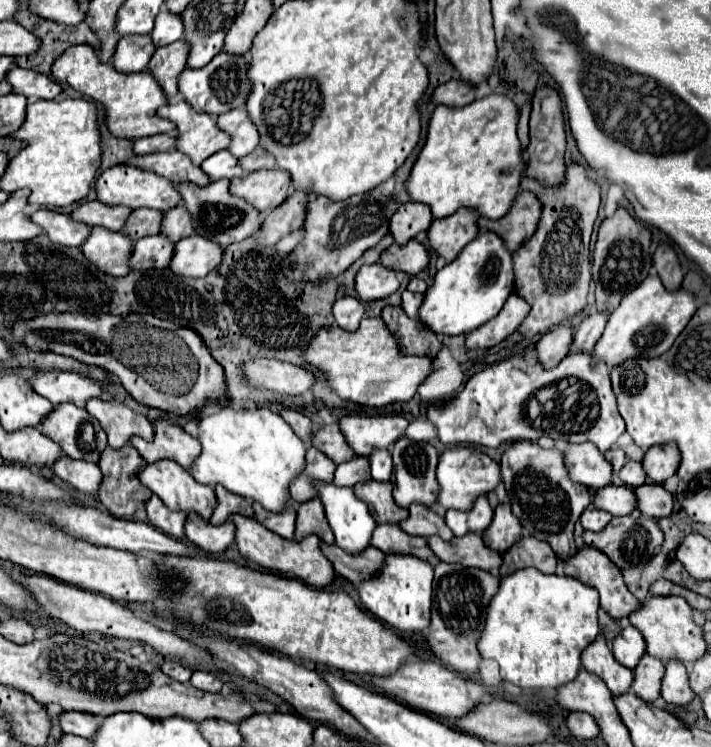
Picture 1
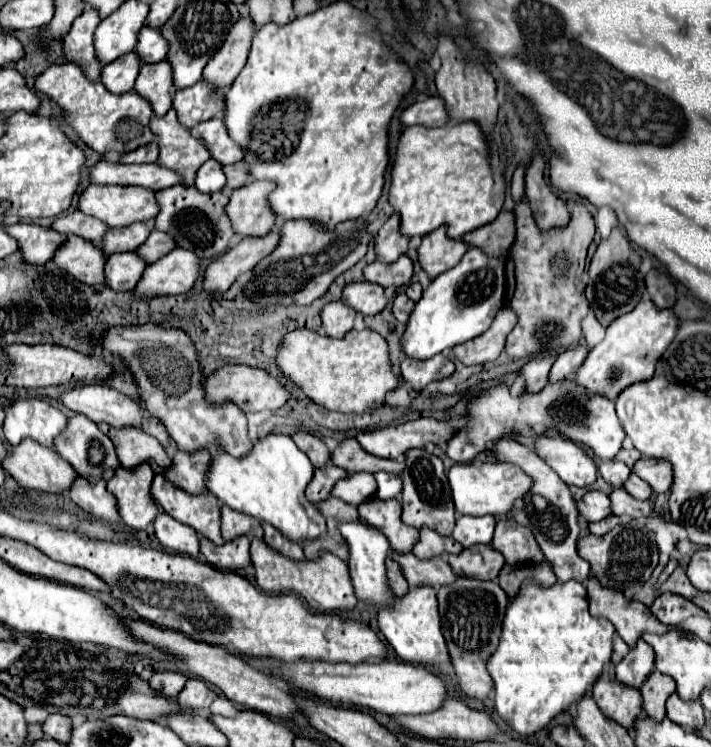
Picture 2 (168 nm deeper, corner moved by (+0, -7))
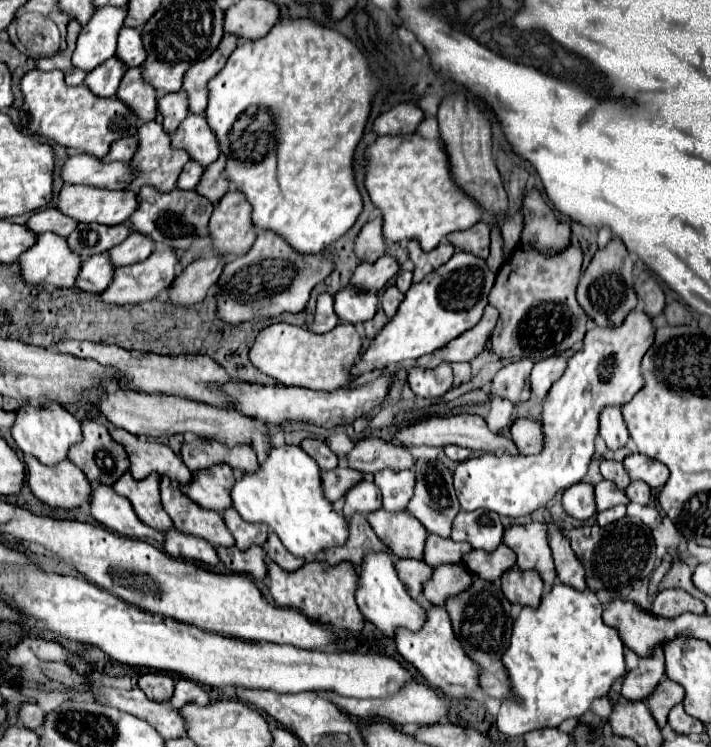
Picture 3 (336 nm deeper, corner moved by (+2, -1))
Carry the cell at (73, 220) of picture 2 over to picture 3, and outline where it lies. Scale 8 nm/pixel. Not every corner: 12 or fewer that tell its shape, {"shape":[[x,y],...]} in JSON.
{"shape":[[55,208],[33,214],[25,224],[33,234],[67,238],[77,222]]}

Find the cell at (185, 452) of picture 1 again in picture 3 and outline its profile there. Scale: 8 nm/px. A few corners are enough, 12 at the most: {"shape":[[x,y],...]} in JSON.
{"shape":[[211,466],[179,486],[201,508],[233,506],[233,468]]}

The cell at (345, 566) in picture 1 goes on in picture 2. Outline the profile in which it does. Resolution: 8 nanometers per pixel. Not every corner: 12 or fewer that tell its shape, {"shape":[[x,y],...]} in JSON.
{"shape":[[385,560],[391,592],[399,598],[407,592],[407,580],[399,564]]}

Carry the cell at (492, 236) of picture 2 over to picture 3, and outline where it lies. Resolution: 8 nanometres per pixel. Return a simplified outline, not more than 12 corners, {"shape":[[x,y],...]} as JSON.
{"shape":[[479,220],[447,240],[459,252],[489,256],[489,224]]}

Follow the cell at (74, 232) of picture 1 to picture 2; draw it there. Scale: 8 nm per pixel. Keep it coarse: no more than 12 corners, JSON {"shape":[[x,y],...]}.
{"shape":[[7,226],[31,264],[47,264],[67,240],[53,228]]}

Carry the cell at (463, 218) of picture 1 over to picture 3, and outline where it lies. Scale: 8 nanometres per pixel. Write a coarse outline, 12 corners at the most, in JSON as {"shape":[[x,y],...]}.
{"shape":[[447,240],[435,250],[423,252],[417,242],[407,244],[413,268],[413,282],[445,264],[455,254]]}

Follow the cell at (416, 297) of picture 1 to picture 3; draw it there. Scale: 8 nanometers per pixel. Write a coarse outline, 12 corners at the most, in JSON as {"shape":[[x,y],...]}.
{"shape":[[395,286],[381,294],[387,318],[393,318],[403,296]]}

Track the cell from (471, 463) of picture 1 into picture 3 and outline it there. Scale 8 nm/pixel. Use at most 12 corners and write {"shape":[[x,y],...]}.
{"shape":[[655,328],[585,334],[543,404],[543,450],[481,454],[463,510],[527,516],[587,474],[599,414],[643,386]]}

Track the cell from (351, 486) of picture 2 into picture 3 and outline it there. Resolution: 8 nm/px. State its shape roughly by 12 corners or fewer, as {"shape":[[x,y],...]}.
{"shape":[[365,476],[345,496],[345,516],[381,508],[373,476]]}

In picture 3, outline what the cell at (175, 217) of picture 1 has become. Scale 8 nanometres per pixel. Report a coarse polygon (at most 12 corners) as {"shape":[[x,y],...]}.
{"shape":[[129,234],[107,252],[115,268],[143,262],[153,242],[143,234]]}

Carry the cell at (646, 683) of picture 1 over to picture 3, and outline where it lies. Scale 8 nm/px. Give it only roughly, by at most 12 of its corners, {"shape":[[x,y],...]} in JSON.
{"shape":[[661,682],[649,696],[647,706],[659,728],[667,714],[685,698],[683,686]]}

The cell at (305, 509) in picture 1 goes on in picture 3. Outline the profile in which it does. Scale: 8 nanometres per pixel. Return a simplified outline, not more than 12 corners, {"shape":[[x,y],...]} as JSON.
{"shape":[[365,516],[349,518],[349,542],[325,550],[331,566],[361,566],[369,552],[389,552]]}

